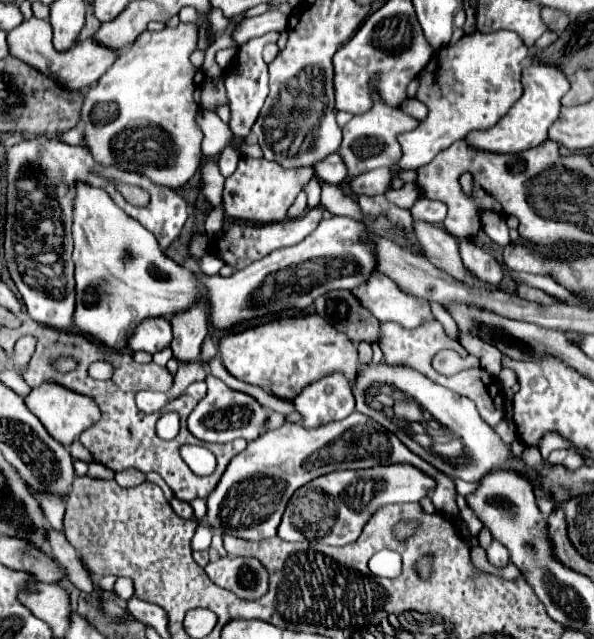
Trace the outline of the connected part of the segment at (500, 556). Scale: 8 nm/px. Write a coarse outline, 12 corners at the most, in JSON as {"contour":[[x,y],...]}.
{"contour":[[496,539],[486,549],[490,563],[506,565],[510,559],[508,549]]}

